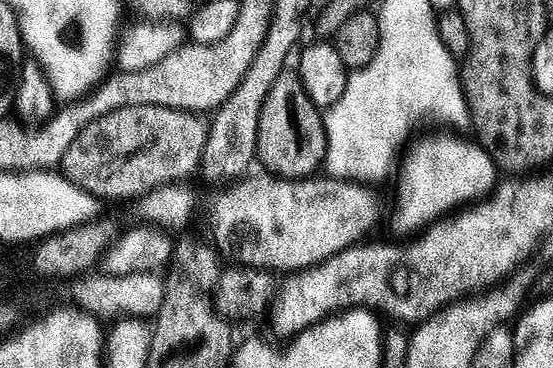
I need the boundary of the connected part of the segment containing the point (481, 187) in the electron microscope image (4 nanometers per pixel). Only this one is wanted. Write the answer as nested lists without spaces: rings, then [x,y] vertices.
[[[447,135],[451,136],[429,140],[423,146],[415,150],[413,148],[406,157],[405,167],[402,169],[405,198],[399,206],[399,212],[415,230],[422,229],[464,206],[490,197],[497,187],[494,158],[485,149],[478,148],[467,140],[458,140],[455,137],[458,135]]]

